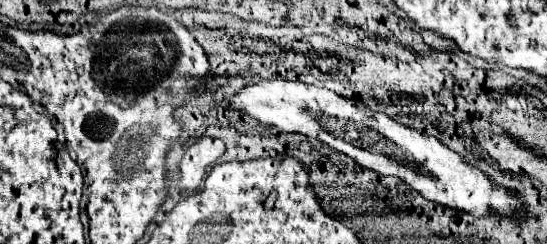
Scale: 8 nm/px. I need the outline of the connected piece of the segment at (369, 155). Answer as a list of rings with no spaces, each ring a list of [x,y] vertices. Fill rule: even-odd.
[[[281,78],[261,80],[257,84],[243,86],[231,98],[229,110],[237,110],[265,126],[277,128],[279,132],[299,132],[303,136],[317,138],[347,154],[363,168],[377,174],[399,176],[411,188],[437,204],[459,208],[475,216],[487,214],[489,210],[505,216],[517,216],[523,208],[519,198],[511,196],[503,186],[495,186],[481,170],[465,164],[435,136],[407,128],[389,116],[377,116],[377,112],[371,112],[363,104],[337,96],[327,88]]]

